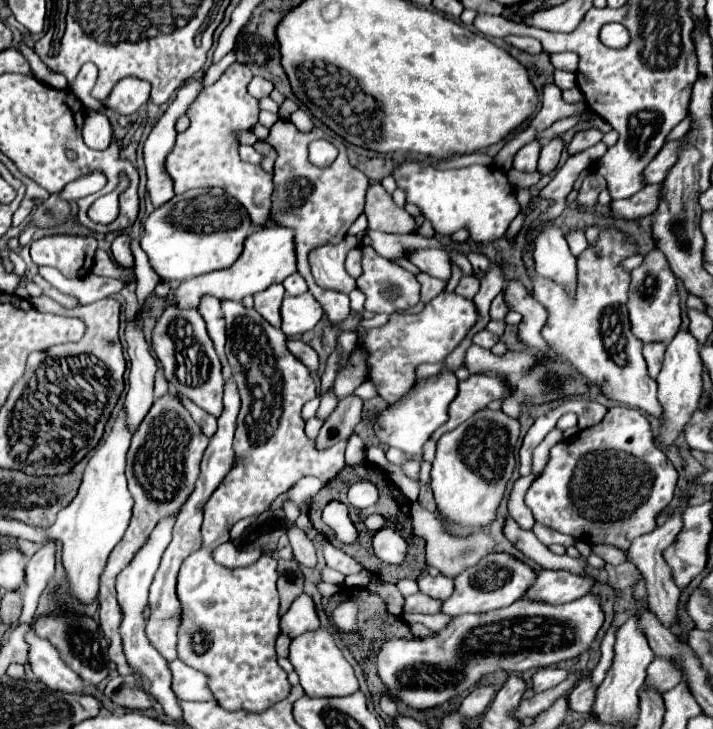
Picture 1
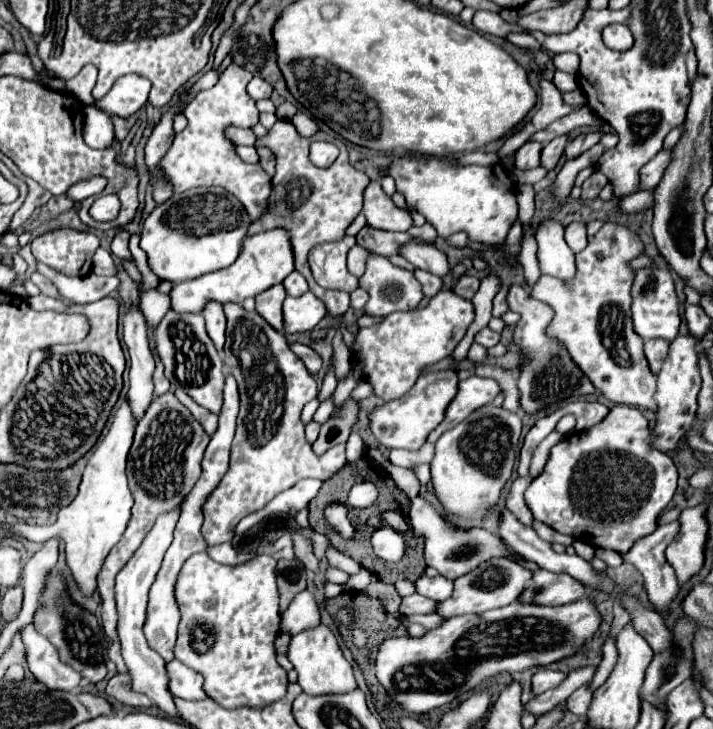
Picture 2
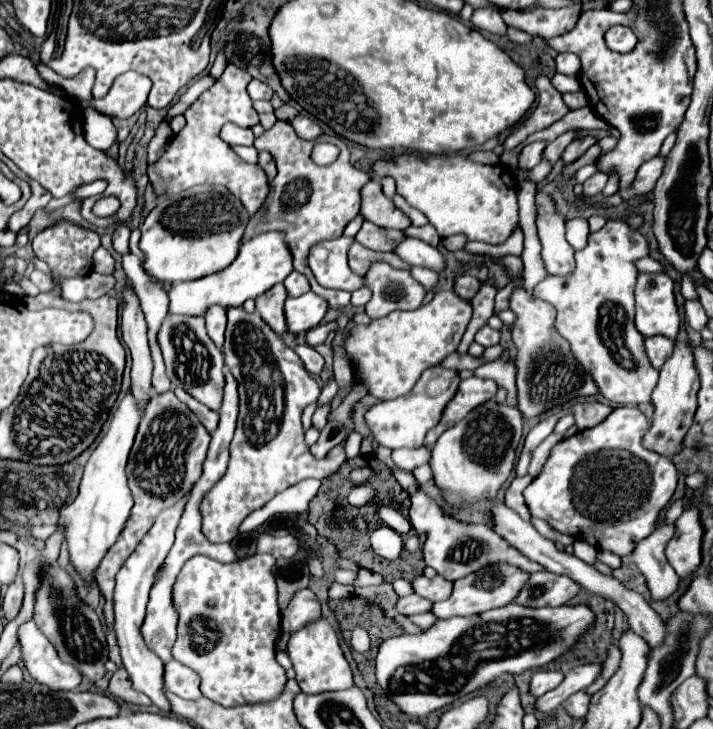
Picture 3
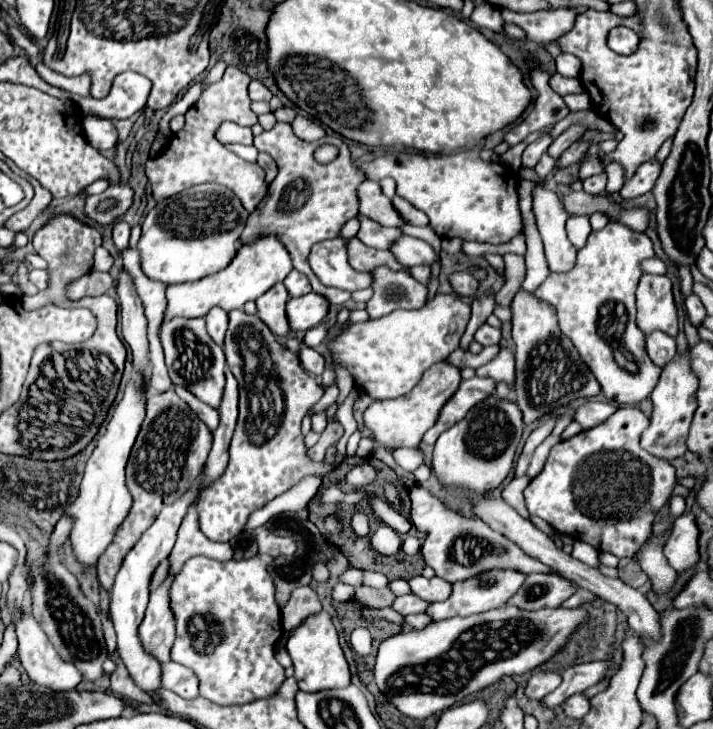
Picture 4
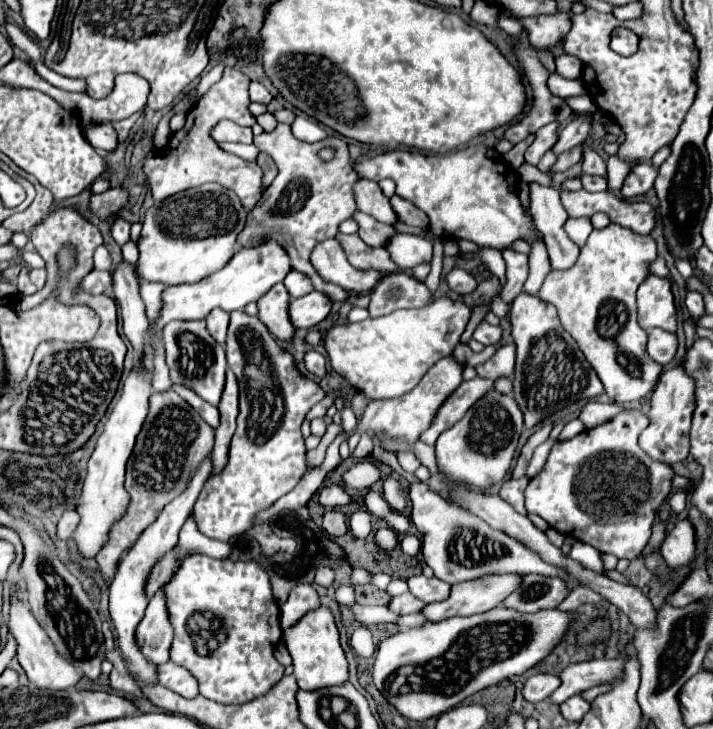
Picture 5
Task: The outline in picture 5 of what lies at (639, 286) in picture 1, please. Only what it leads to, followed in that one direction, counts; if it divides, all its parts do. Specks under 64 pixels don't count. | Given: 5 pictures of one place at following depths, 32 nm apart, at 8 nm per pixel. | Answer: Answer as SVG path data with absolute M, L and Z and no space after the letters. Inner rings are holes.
M648 276L648 280L644 280L640 284L640 288L638 288L638 322L644 330L662 328L668 332L676 332L676 306L674 306L668 278Z

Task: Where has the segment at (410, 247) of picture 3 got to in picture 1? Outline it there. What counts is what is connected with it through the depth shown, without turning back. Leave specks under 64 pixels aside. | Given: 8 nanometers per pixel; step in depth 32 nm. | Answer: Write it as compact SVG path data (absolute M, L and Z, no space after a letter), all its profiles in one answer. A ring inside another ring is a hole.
M412 248L406 252L406 258L418 266L422 272L440 278L440 280L448 280L450 278L450 260L448 254L440 248Z

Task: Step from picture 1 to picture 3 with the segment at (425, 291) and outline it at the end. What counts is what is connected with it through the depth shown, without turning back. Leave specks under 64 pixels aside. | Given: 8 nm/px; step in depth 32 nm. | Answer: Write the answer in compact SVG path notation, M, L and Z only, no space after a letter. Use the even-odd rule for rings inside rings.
M414 266L414 268L410 270L410 274L412 274L428 292L438 286L438 274L432 272L430 268L416 268L416 266Z

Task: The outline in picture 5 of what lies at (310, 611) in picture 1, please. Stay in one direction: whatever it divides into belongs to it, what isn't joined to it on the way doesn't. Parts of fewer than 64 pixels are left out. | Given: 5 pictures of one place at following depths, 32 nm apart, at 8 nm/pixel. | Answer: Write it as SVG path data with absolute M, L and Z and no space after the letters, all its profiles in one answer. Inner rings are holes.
M298 584L292 588L288 600L280 606L280 624L282 628L288 628L300 620L306 612L320 606L318 592L312 588L312 584Z

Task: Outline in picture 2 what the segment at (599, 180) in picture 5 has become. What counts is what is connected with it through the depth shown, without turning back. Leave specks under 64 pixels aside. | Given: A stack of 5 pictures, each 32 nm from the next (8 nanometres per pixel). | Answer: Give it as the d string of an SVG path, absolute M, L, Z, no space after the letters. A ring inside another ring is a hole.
M594 172L594 174L582 184L582 196L580 196L580 198L582 198L582 200L592 200L592 198L596 198L606 184L608 184L608 178L606 178L604 174L600 174L600 172Z

